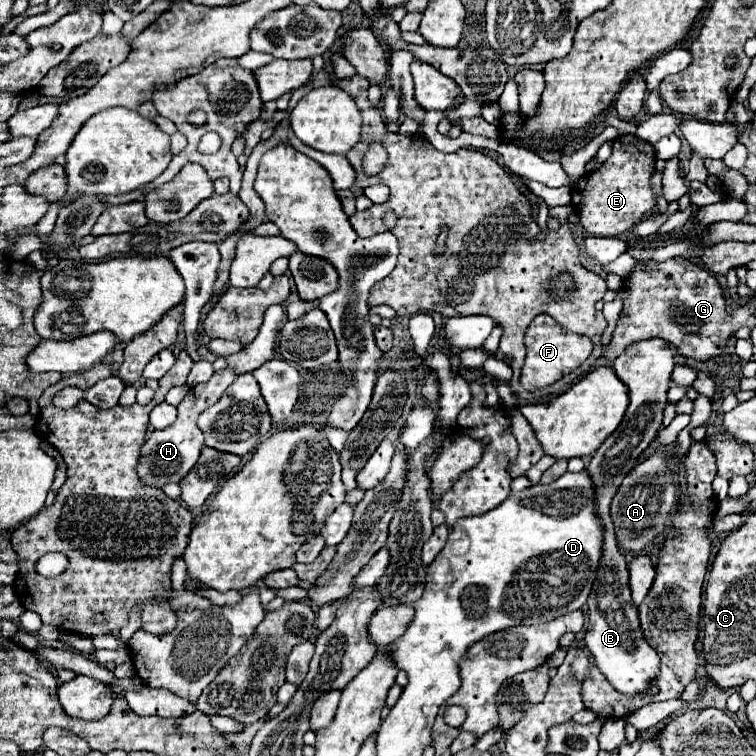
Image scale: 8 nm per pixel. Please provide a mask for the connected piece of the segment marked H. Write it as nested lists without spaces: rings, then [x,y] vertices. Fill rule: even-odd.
[[[225,367],[213,373],[213,377],[207,383],[199,383],[195,387],[191,387],[191,391],[185,395],[185,399],[177,405],[177,421],[173,425],[169,425],[167,429],[161,431],[153,431],[147,441],[143,443],[141,451],[139,451],[139,463],[137,463],[137,475],[143,481],[143,485],[161,489],[167,483],[181,483],[181,479],[195,467],[201,449],[203,449],[203,441],[205,435],[203,431],[197,427],[197,419],[199,415],[211,405],[215,403],[223,391],[237,379],[237,371],[233,367]]]

